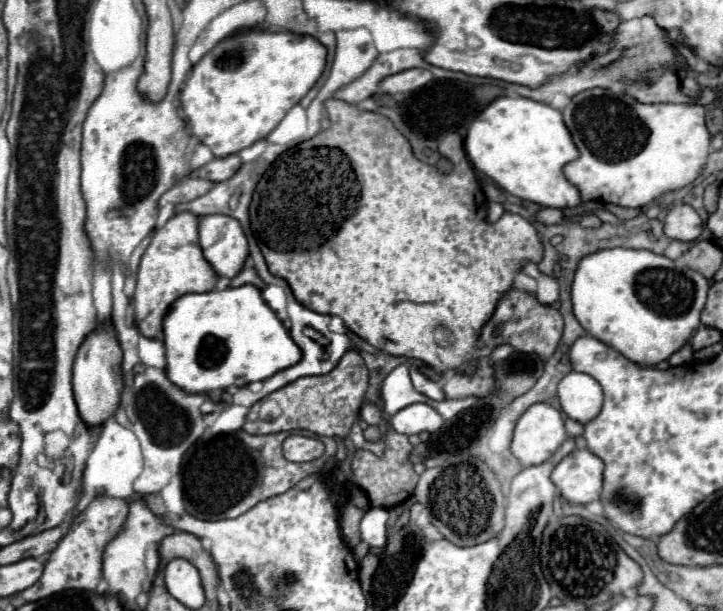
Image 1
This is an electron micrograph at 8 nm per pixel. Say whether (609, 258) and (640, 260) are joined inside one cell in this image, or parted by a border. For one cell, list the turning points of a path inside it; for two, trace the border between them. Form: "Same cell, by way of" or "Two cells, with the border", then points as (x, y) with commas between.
Same cell, by way of (625, 259)

